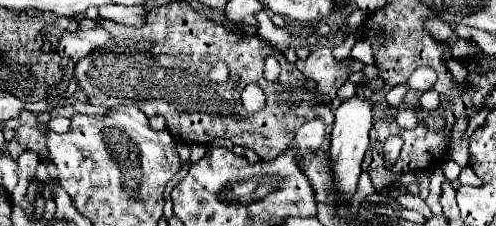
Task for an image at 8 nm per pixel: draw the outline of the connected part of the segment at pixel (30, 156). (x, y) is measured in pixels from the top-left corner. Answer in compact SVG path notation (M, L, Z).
M26 150L26 152L22 152L18 156L16 162L18 162L18 182L21 186L21 194L25 196L30 182L34 179L36 166L40 164L40 160L38 160L38 156L34 152Z

